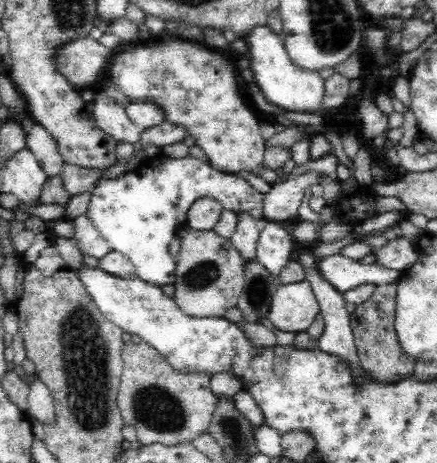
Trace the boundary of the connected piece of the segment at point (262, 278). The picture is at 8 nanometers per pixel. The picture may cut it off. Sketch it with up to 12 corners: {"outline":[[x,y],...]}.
{"outline":[[257,259],[244,263],[236,307],[249,323],[267,322],[280,284]]}

